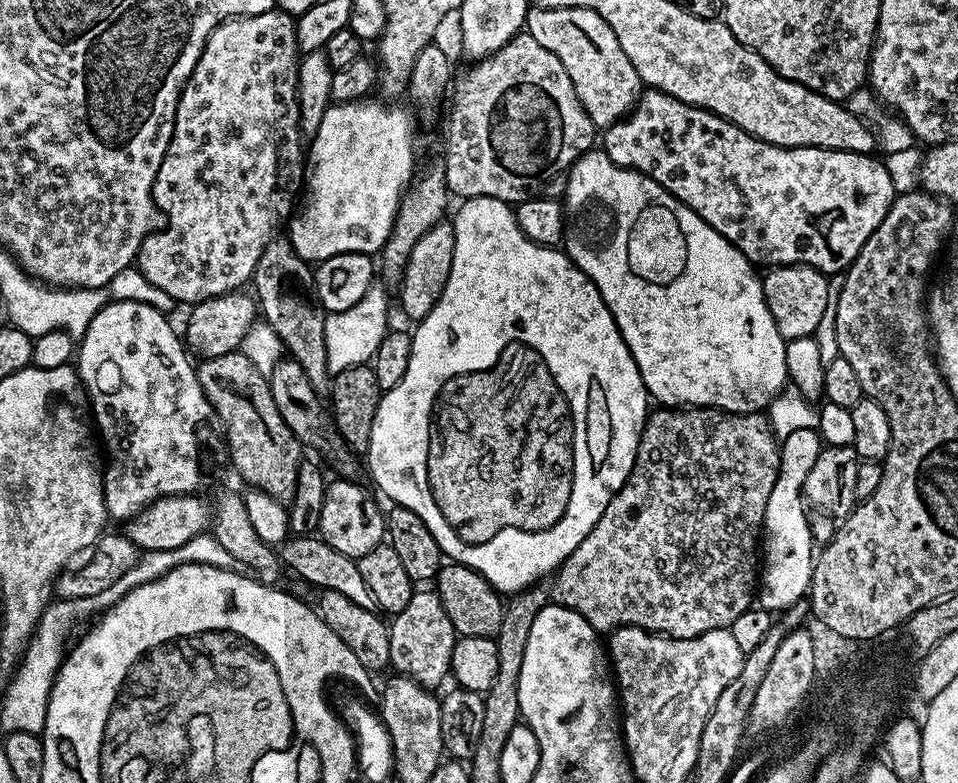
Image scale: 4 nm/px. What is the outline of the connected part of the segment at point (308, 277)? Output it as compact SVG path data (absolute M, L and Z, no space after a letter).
M277 235L262 250L250 284L251 287L256 287L254 296L263 323L272 327L277 341L282 345L283 351L284 348L288 351L285 353L291 360L298 362L298 366L306 370L306 378L310 380L312 389L319 394L327 393L330 388L330 373L324 329L326 313L316 298L316 277L309 261L296 253L287 235Z

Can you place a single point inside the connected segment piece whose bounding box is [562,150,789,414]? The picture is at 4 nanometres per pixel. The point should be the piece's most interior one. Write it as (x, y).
(689, 306)

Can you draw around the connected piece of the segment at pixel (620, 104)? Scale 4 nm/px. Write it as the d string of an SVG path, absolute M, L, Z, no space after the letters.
M529 7L526 21L526 32L534 38L534 42L546 46L550 54L558 54L558 62L566 66L566 74L570 74L570 82L574 82L574 94L578 94L578 102L586 110L597 129L609 128L624 119L636 106L642 91L642 81L630 58L626 58L626 50L618 46L618 38L614 38L614 30L606 26L606 22L594 10L589 8L538 8Z

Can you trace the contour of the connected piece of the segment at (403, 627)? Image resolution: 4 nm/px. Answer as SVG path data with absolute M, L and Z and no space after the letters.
M434 590L428 592L413 591L410 602L405 608L391 617L388 624L388 637L390 638L390 658L388 659L391 671L401 676L408 676L418 682L423 688L429 690L439 689L439 684L449 679L452 670L452 655L458 639L454 626L450 626L450 618L446 610L442 610L440 595Z

